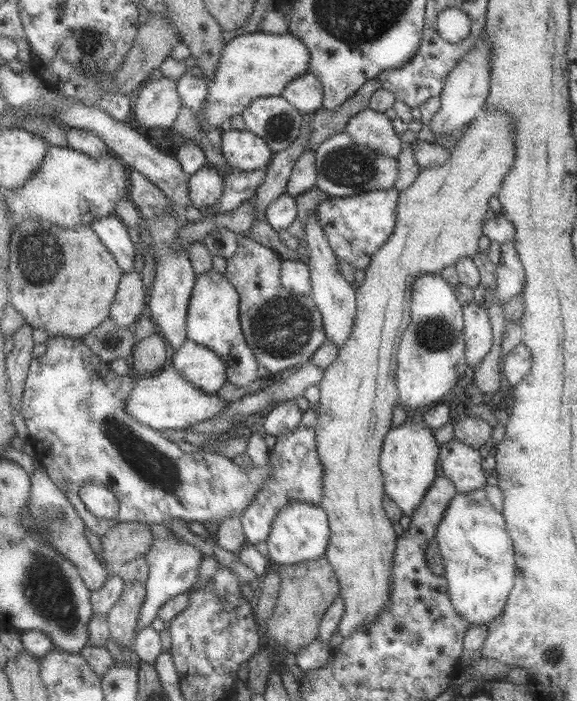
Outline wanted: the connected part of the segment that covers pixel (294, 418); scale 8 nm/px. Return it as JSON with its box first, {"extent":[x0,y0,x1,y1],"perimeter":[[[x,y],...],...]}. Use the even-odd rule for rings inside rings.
{"extent":[263,400,304,438],"perimeter":[[[296,400],[283,402],[269,412],[263,426],[268,434],[278,438],[300,428],[303,415],[304,411],[297,406]]]}

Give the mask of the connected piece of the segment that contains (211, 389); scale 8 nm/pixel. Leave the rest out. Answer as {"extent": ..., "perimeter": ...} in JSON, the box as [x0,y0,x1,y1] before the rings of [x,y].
{"extent":[171,339,228,394],"perimeter":[[[189,339],[172,356],[171,366],[202,392],[218,394],[228,382],[228,364],[213,349]]]}

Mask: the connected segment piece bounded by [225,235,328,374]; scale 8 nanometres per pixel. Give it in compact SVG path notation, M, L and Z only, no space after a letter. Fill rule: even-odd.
M237 236L237 252L228 258L225 276L236 286L241 298L242 328L246 340L268 372L277 374L291 367L309 363L327 342L324 317L311 295L297 298L281 283L283 258L273 248L263 246L249 236Z

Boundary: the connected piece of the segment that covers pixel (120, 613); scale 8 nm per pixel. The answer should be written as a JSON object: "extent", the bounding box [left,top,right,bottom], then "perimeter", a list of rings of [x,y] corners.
{"extent":[108,582,147,648],"perimeter":[[[127,582],[119,602],[108,614],[112,638],[119,646],[130,648],[133,644],[135,628],[139,624],[142,606],[147,598],[147,587],[143,582]]]}

